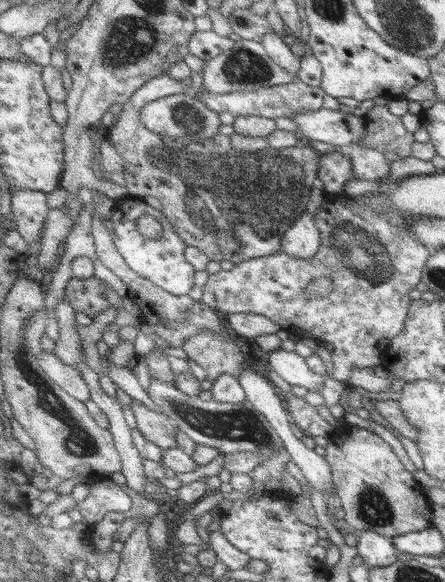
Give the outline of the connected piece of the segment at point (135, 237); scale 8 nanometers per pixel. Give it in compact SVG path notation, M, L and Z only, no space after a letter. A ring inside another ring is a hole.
M127 195L120 199L114 208L113 216L110 218L114 224L112 234L120 253L126 258L132 269L135 269L141 276L147 277L161 288L167 289L169 292L177 296L189 295L196 287L194 264L186 257L188 248L187 242L177 233L177 229L165 216L163 211L153 208L147 204L143 198ZM143 216L154 216L163 225L164 232L160 238L147 238L139 232L139 218Z

